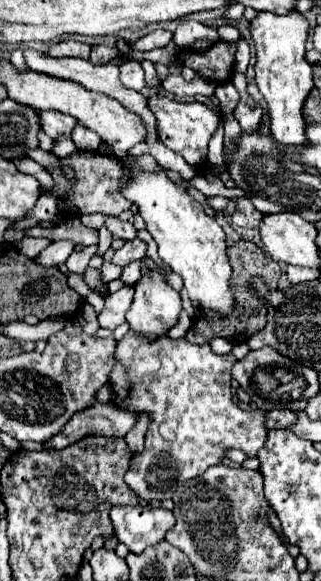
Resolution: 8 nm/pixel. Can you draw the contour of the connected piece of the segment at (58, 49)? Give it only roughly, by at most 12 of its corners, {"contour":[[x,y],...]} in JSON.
{"contour":[[63,40],[49,48],[53,58],[89,60],[89,45]]}

